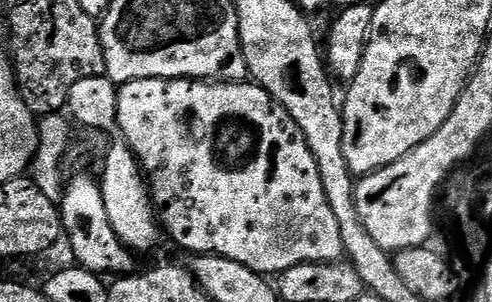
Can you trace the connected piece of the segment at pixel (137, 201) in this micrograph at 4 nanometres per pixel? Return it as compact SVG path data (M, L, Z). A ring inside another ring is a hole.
M121 140L113 141L104 156L104 170L100 173L102 199L108 211L110 226L121 242L136 254L150 251L160 238L160 226L150 199L149 183L130 146Z

